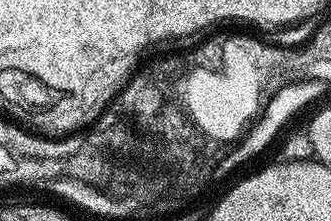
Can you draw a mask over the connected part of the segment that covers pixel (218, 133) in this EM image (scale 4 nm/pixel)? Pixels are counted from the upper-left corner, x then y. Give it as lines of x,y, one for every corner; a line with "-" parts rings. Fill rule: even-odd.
234,32
234,42
226,46
226,62
222,62
218,70
198,70
198,74
190,78
190,122
218,142
230,142
234,138
230,142
233,143
259,115
262,90
268,82
274,86
299,82
298,58
294,58
294,54
298,54
294,46
274,46

